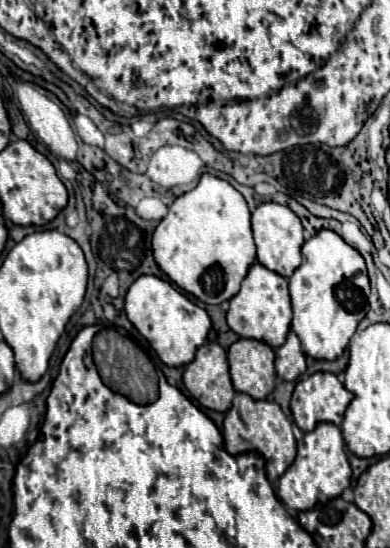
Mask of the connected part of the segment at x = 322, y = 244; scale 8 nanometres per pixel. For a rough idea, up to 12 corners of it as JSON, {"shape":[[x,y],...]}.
{"shape":[[335,231],[301,247],[291,329],[337,359],[367,313],[361,253]]}

